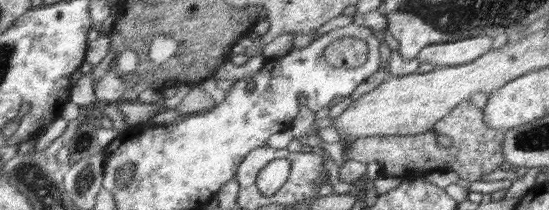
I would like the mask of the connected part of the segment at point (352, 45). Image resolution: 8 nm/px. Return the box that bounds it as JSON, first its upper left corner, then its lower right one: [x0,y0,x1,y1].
[324,37,369,69]

